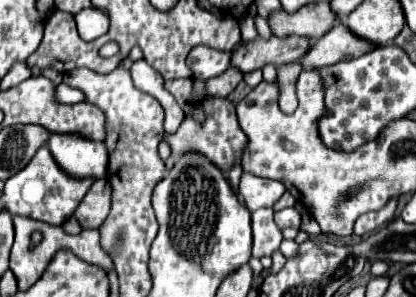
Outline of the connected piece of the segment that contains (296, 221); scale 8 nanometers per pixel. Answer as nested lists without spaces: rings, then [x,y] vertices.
[[[286,208],[286,210],[276,212],[276,214],[274,214],[274,220],[276,220],[276,224],[278,224],[282,230],[284,230],[284,228],[296,228],[296,230],[300,230],[300,222],[302,222],[296,208]]]

